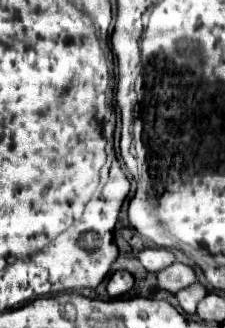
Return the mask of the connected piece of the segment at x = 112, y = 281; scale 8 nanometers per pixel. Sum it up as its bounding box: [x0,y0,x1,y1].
[108,271,134,299]

